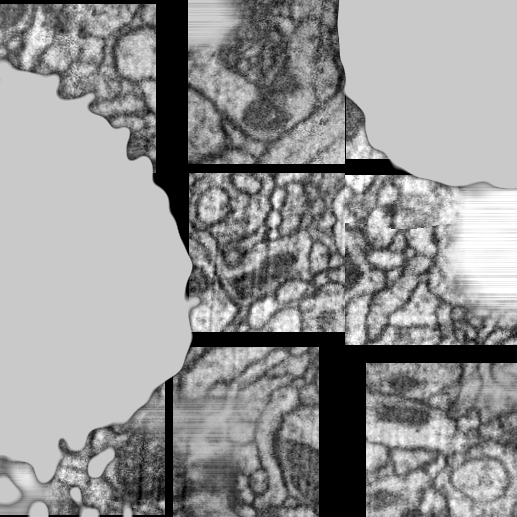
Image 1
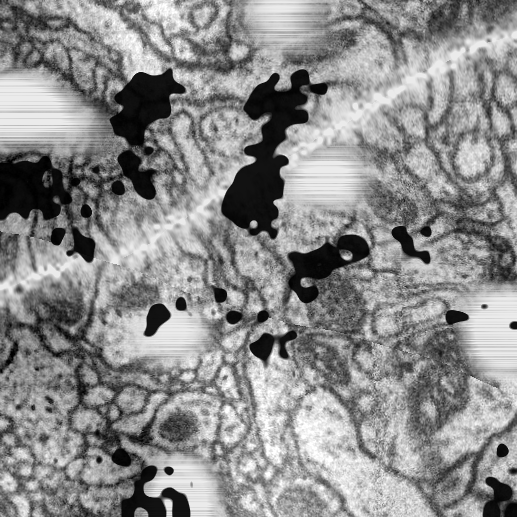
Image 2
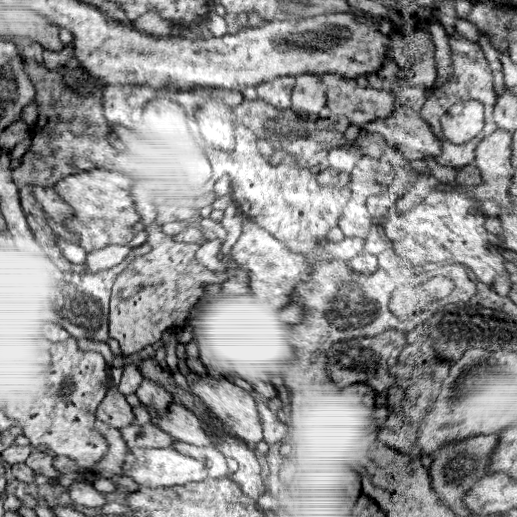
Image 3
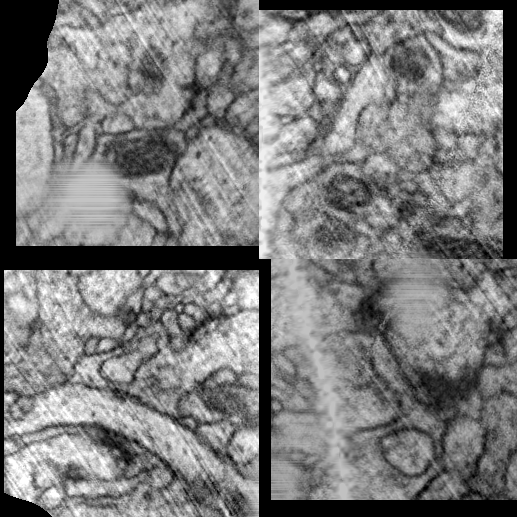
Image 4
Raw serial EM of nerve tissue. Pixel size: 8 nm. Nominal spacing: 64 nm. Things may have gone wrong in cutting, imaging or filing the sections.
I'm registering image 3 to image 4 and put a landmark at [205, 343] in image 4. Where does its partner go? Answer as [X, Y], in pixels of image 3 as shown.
[248, 186]

